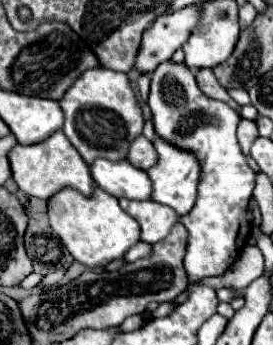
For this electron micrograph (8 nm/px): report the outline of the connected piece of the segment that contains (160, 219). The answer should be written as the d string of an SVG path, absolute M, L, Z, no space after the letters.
M172 59L160 63L154 69L148 105L152 109L156 135L182 149L192 149L194 155L202 161L202 181L198 187L198 201L190 213L178 217L174 209L168 209L162 203L120 199L120 207L138 221L142 229L140 239L146 243L158 243L170 233L170 229L176 223L182 223L188 229L190 237L184 267L190 277L190 283L196 283L202 277L222 275L240 255L246 237L250 235L252 229L246 209L254 189L254 171L250 169L246 157L242 155L236 139L240 115L226 103L206 97L200 91L196 77L188 69L188 65L184 65L184 61L176 63Z

